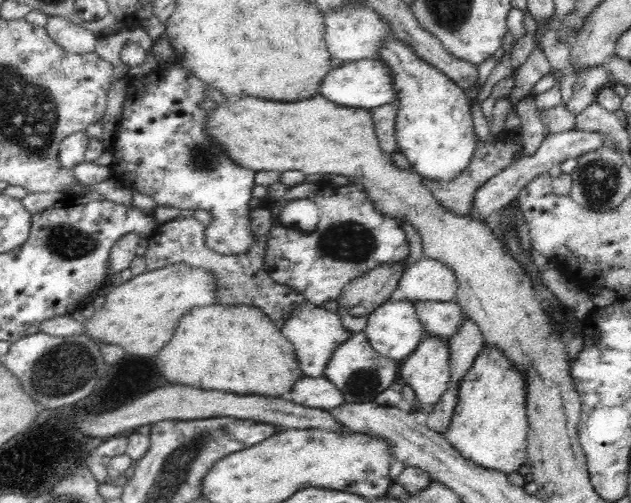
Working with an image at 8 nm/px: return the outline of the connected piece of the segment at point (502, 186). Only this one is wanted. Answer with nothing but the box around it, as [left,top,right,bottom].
[472,130,609,222]

